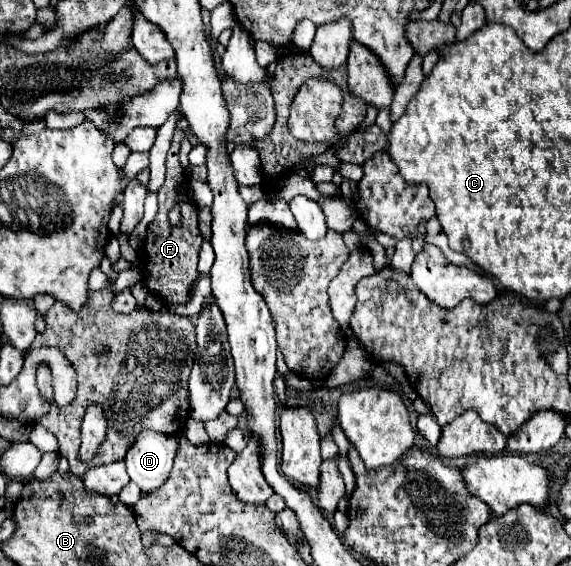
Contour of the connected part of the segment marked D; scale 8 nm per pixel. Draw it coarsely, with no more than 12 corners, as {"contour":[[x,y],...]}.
{"contour":[[141,431],[125,455],[143,493],[171,473],[179,439]]}

